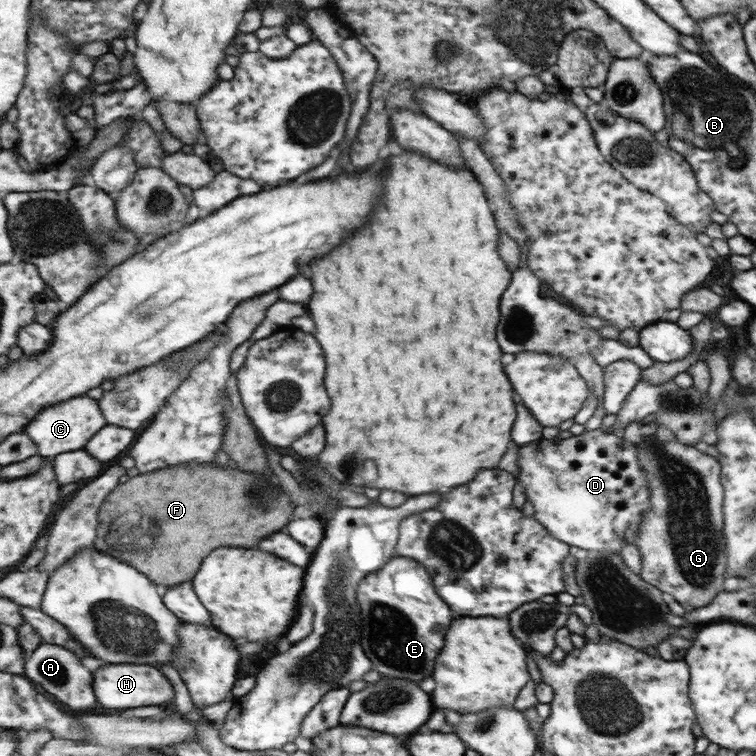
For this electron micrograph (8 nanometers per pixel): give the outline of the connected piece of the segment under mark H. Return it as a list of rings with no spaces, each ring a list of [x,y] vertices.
[[[109,664],[99,668],[95,674],[95,692],[99,702],[105,708],[125,710],[125,708],[139,708],[139,706],[153,706],[153,704],[165,704],[175,698],[173,684],[169,678],[153,666],[139,666],[139,664]]]

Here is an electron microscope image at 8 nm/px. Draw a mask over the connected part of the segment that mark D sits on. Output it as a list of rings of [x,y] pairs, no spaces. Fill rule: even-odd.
[[[599,428],[571,435],[556,444],[552,439],[543,438],[527,442],[519,448],[516,461],[520,470],[518,482],[525,489],[526,501],[533,505],[533,516],[556,540],[575,548],[611,554],[619,554],[625,542],[635,545],[641,519],[651,504],[648,477],[641,468],[635,444],[625,444],[622,437]]]

